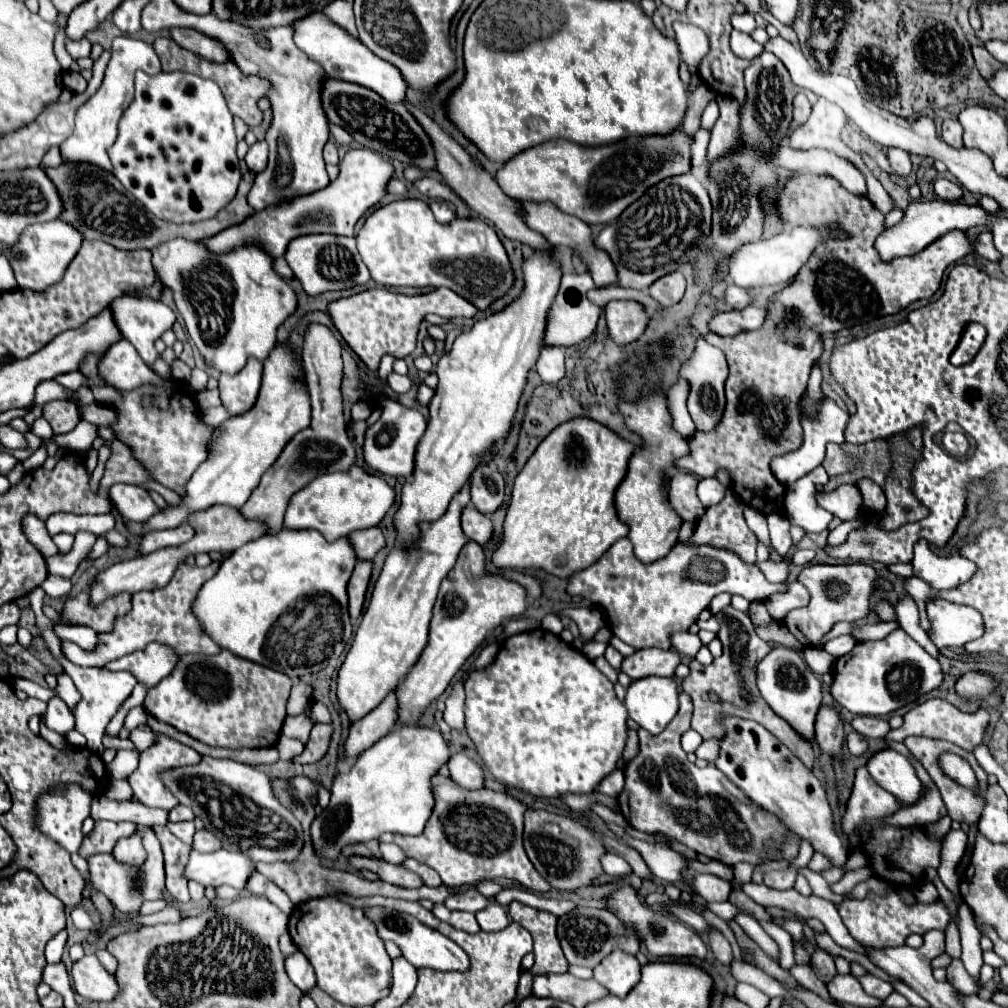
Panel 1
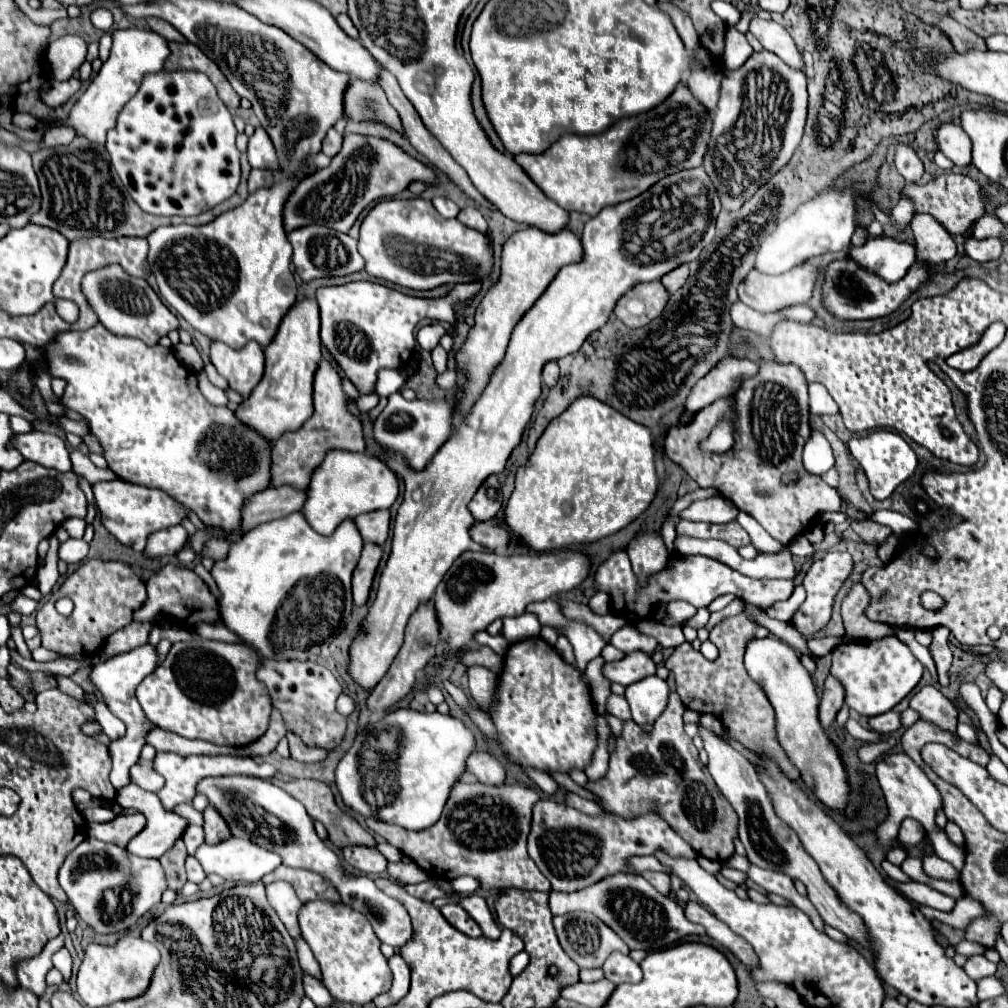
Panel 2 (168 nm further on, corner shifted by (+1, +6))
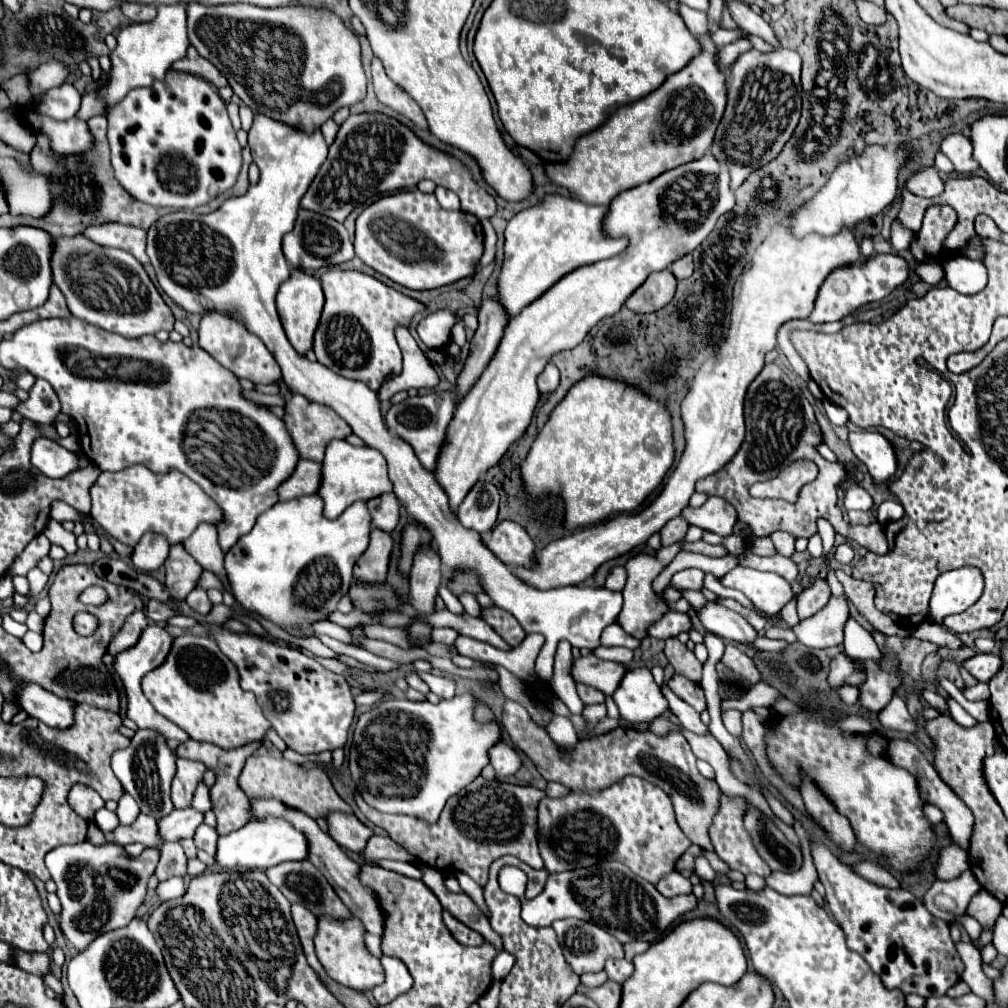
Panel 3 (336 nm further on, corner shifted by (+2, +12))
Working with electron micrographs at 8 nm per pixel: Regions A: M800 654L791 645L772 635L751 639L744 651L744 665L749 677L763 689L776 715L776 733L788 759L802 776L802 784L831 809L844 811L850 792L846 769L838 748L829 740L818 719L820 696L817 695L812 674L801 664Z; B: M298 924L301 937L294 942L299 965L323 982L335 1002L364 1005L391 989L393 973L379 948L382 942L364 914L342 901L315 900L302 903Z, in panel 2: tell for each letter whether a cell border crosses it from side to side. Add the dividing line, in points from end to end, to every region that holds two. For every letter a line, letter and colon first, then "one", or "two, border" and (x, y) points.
A: one
B: two, border (301, 936), (318, 963), (319, 979)

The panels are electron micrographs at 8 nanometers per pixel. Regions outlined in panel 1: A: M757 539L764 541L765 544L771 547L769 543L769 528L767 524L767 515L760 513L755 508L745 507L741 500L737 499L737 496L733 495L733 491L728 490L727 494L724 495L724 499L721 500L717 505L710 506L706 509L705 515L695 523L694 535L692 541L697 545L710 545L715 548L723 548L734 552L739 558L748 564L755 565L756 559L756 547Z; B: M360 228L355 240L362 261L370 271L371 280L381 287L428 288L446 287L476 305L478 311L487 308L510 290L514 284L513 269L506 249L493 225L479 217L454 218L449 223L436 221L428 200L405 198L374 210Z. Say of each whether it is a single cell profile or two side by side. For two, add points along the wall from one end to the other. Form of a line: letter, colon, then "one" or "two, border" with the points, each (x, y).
A: two, border (744, 506), (742, 513), (745, 523), (757, 538)
B: one

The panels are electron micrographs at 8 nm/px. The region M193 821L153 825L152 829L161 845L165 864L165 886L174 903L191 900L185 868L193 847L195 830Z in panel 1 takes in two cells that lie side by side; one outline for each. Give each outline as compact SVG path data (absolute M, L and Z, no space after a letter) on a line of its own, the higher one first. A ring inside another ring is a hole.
M168 821L166 827L168 828L169 832L172 832L173 836L176 836L177 839L180 839L181 842L188 845L189 847L193 847L193 837L195 830L193 821L185 821L185 822L177 822L172 823Z
M153 825L152 829L163 852L165 886L168 894L176 904L189 902L191 897L185 878L185 868L192 848L173 836L166 825Z

